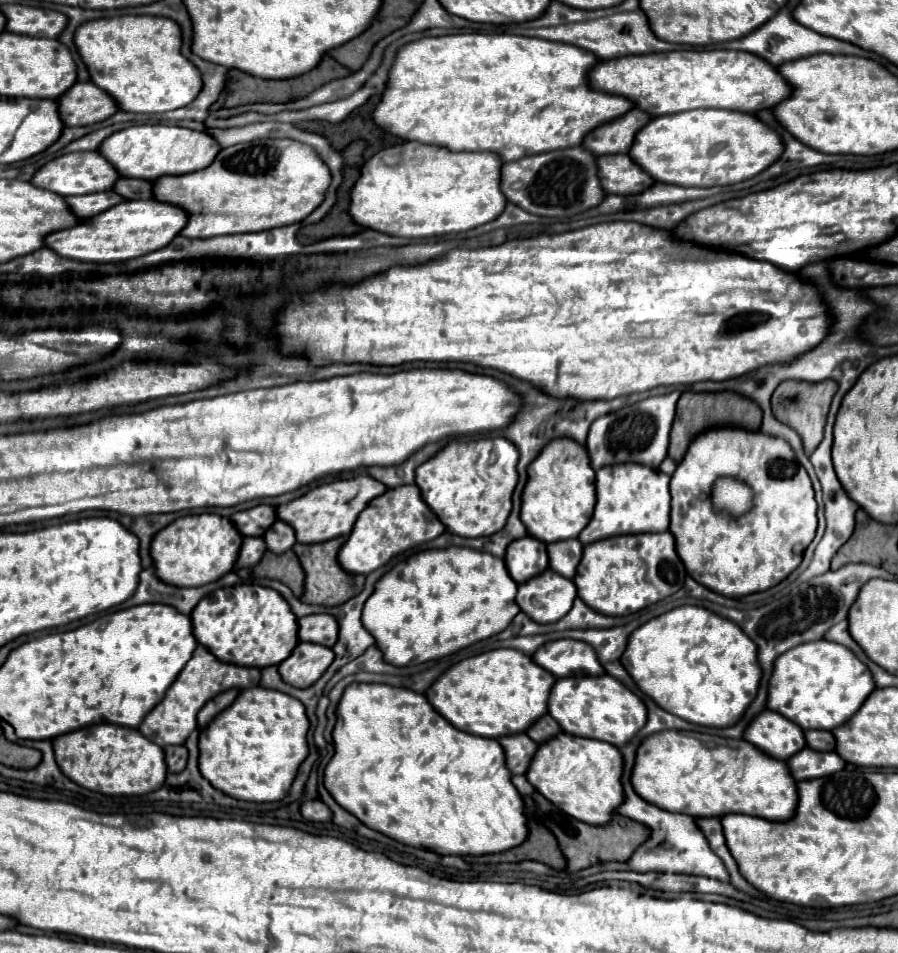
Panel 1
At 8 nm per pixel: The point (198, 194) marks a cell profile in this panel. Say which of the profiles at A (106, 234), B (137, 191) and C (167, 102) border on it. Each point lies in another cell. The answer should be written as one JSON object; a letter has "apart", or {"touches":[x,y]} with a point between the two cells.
{"A":{"touches":[177,206]},"B":{"touches":[151,190]},"C":"apart"}

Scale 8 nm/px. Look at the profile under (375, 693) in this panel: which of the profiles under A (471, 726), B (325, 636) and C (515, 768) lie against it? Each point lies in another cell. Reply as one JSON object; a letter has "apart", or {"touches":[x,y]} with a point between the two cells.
{"A":{"touches":[452,724]},"B":"apart","C":{"touches":[504,757]}}

